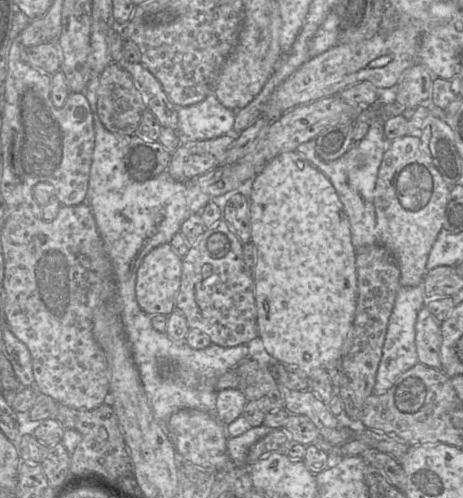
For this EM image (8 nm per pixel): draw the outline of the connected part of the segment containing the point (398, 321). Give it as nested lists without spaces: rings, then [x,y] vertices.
[[[422,281],[415,287],[403,287],[398,290],[394,307],[389,318],[387,333],[383,346],[382,358],[376,375],[373,389],[375,395],[385,394],[407,370],[415,366],[418,361],[415,343],[415,324],[419,311],[426,305],[425,285]]]

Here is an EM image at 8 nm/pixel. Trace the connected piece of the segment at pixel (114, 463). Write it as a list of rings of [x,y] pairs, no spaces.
[[[106,401],[93,410],[80,410],[58,404],[55,419],[64,429],[77,430],[82,436],[70,456],[70,473],[96,472],[110,481],[118,481],[122,476],[133,475],[133,462],[118,417],[110,402]]]

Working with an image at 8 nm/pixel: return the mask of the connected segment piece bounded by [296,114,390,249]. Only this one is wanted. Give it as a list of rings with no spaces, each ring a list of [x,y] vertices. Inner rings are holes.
[[[376,114],[371,119],[371,125],[365,137],[354,142],[343,156],[330,162],[319,158],[315,150],[314,139],[304,142],[296,148],[299,154],[328,177],[335,188],[349,220],[352,244],[355,249],[379,243],[374,208],[374,189],[383,155],[390,142],[384,134],[386,119],[388,118]]]

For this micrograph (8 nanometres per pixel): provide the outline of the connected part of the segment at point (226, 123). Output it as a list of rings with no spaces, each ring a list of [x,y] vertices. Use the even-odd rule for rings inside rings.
[[[213,93],[199,103],[176,106],[176,110],[183,139],[209,140],[233,132],[236,113],[223,106]]]

